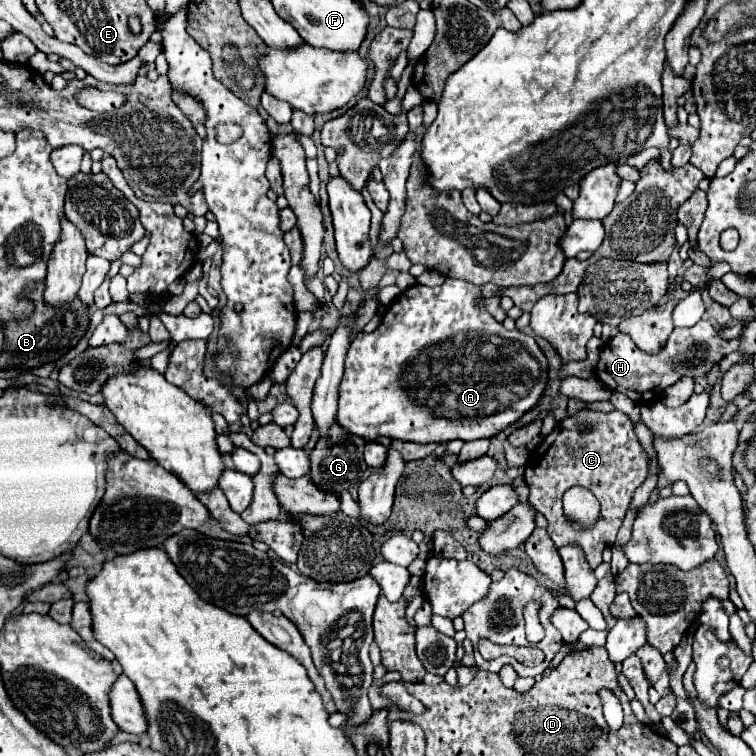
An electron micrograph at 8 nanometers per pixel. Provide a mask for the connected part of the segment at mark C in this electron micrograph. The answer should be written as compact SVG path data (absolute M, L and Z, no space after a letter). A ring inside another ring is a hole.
M583 408L577 414L561 420L555 426L555 430L529 454L523 478L531 490L529 504L537 512L541 512L549 522L547 532L555 548L567 544L581 546L589 566L595 570L601 564L603 550L613 546L617 530L627 514L631 496L647 478L647 468L649 468L649 458L643 452L633 432L629 416L625 416L623 412L605 414ZM581 426L591 426L591 428L581 432ZM577 484L589 488L595 494L595 498L601 500L601 518L589 530L581 530L569 524L561 512L561 496L571 486Z

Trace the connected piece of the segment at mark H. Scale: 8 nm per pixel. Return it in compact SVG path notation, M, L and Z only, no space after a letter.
M699 320L691 328L673 328L667 344L657 354L641 352L627 334L619 332L601 350L599 364L597 364L597 378L607 388L619 390L639 404L653 402L659 400L663 390L675 384L679 378L703 376L713 364L717 364L723 356L727 356L735 348L737 348L735 340L721 340L719 332L707 320Z

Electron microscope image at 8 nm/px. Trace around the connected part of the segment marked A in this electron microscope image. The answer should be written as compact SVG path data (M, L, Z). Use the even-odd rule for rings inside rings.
M447 278L441 286L435 286L435 288L427 288L427 286L417 282L415 286L401 292L393 300L393 304L387 308L387 312L383 314L381 324L371 334L367 334L367 332L357 334L351 348L349 348L349 354L345 360L345 376L343 376L341 388L339 388L337 424L343 430L347 430L355 436L361 436L365 440L377 440L379 436L389 436L389 438L417 442L417 444L447 442L447 440L455 440L455 438L469 442L469 440L491 438L491 436L499 434L503 428L507 428L509 424L519 420L529 408L533 408L537 404L543 388L545 388L545 382L547 382L547 358L539 350L533 336L529 336L521 330L505 330L503 324L499 324L487 312L481 312L473 306L475 298L483 298L481 288L475 284L469 284L465 280L455 280L455 278Z

